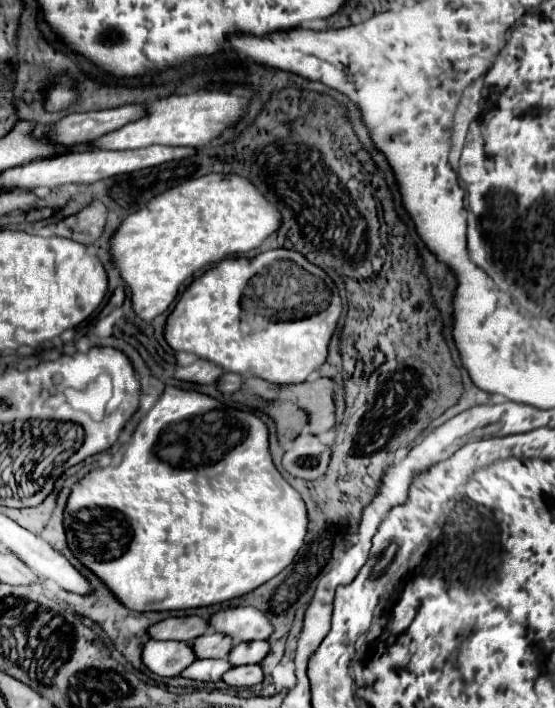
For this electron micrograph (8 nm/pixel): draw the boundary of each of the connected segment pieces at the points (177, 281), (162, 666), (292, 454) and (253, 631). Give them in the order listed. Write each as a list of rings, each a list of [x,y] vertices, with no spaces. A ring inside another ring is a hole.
[[[211,173],[199,179],[181,181],[171,191],[163,191],[153,197],[141,211],[129,215],[111,239],[111,255],[115,255],[115,263],[125,283],[131,287],[135,313],[143,321],[153,321],[157,315],[169,309],[179,293],[179,287],[189,277],[193,277],[193,273],[211,263],[257,249],[279,227],[279,211],[275,211],[275,207],[271,207],[271,201],[259,189],[255,189],[255,183],[247,183],[247,179],[243,179],[241,175],[225,177]]]
[[[149,641],[143,663],[161,677],[175,677],[197,659],[193,647],[183,641]]]
[[[301,433],[283,455],[283,467],[293,477],[319,479],[325,475],[331,459],[331,447],[311,433]]]
[[[229,607],[217,611],[211,619],[211,629],[229,635],[235,643],[267,641],[271,637],[271,621],[255,607]]]

